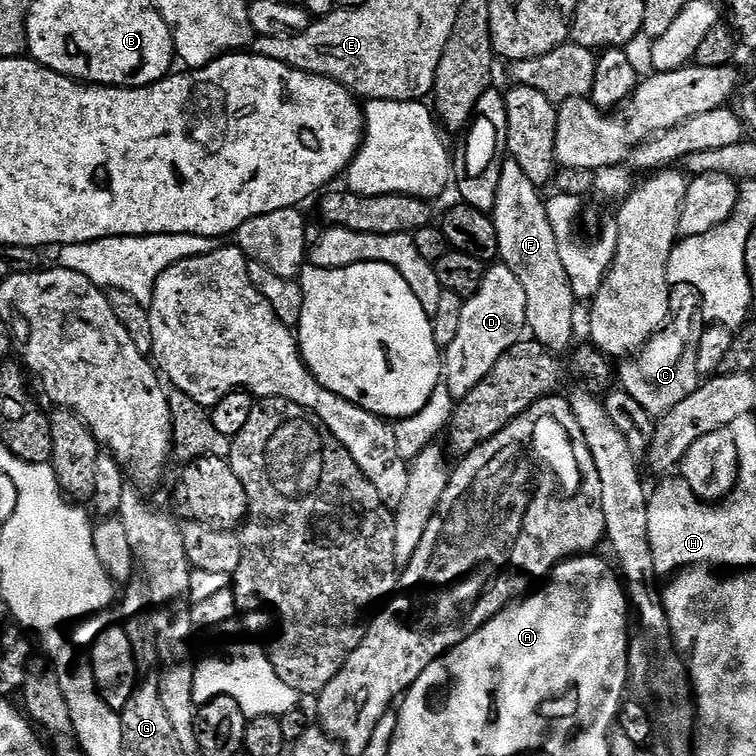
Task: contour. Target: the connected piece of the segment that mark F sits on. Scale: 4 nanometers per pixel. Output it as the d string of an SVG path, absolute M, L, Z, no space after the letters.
M511 158L505 159L500 168L498 193L491 217L495 222L495 233L498 234L499 259L510 270L514 270L514 278L522 282L522 290L526 290L527 331L534 339L556 354L572 344L572 331L576 328L576 307L578 301L570 286L570 278L566 278L566 266L562 266L562 257L558 253L556 237L550 221L548 221L545 199L540 198L539 187L523 173L521 166Z

